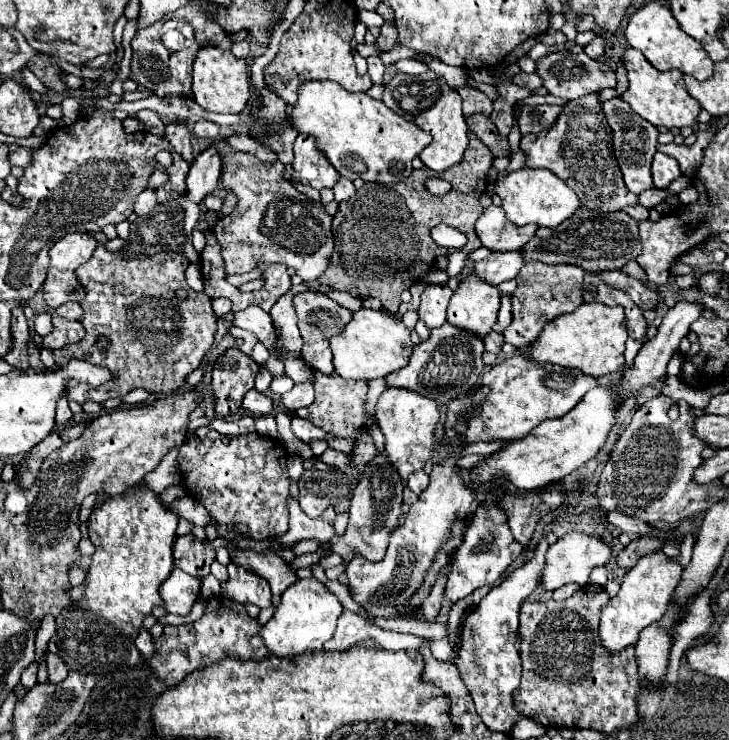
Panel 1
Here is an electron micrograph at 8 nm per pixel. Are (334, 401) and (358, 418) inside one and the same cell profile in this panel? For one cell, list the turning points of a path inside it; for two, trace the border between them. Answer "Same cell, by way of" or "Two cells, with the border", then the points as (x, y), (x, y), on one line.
Same cell, by way of (348, 411)

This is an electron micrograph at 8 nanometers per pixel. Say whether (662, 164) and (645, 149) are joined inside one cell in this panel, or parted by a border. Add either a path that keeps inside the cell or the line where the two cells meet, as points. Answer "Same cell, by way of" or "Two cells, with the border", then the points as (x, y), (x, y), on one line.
Two cells, with the border (654, 187), (651, 166), (653, 163), (653, 158), (655, 157), (655, 154), (658, 152)

